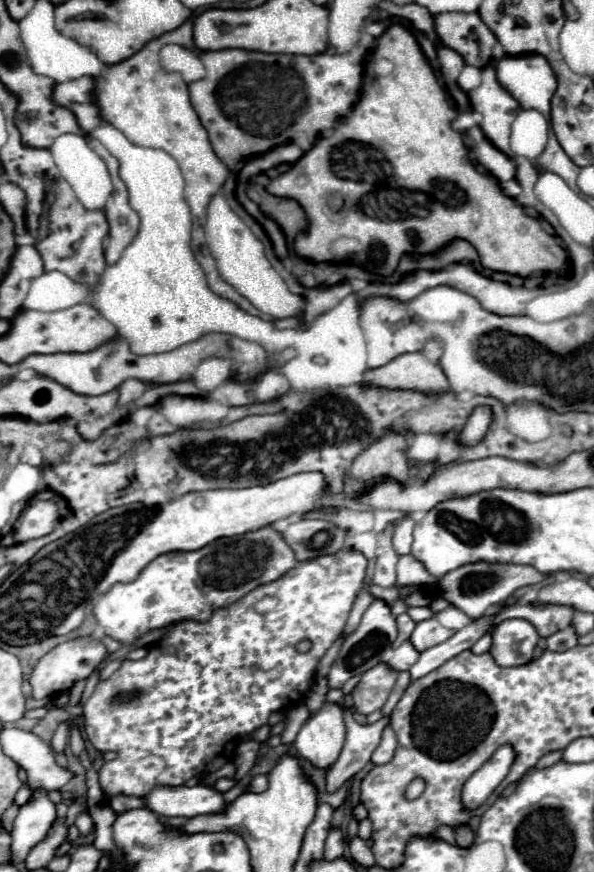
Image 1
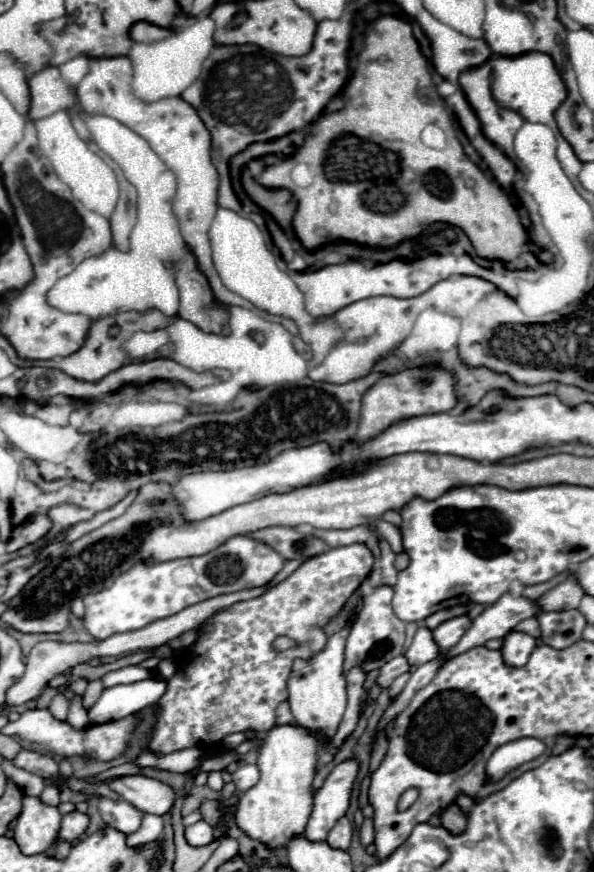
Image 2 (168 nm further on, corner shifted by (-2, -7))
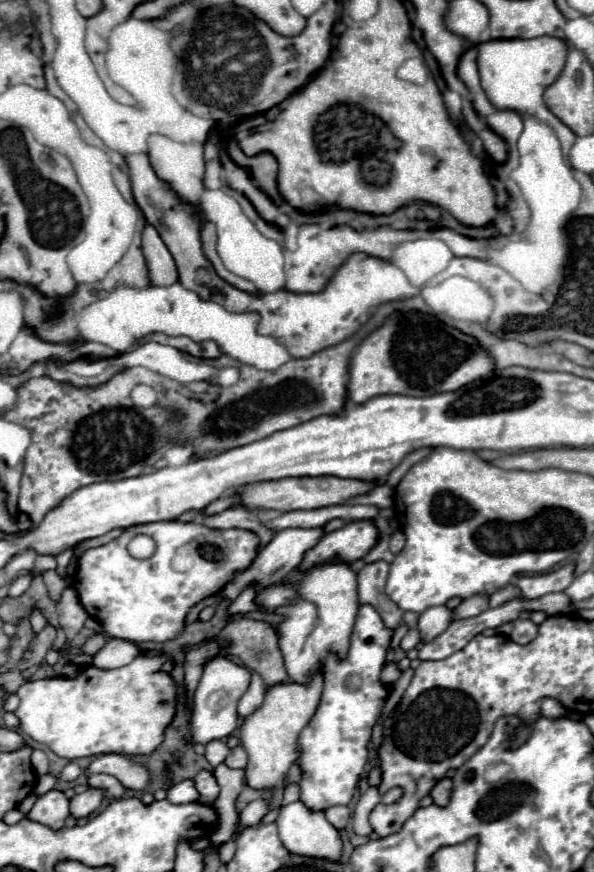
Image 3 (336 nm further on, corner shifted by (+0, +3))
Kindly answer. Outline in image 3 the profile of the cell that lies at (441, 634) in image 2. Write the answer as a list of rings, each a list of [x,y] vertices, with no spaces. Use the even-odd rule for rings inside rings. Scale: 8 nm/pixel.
[[[476,594],[476,596],[470,596],[466,598],[458,608],[454,608],[454,618],[460,620],[460,618],[470,618],[470,616],[476,616],[480,612],[484,612],[488,608],[488,594]]]

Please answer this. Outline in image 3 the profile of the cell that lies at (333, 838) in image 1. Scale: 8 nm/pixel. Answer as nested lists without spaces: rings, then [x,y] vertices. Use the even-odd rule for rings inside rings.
[[[330,806],[326,810],[326,818],[330,820],[330,824],[334,824],[334,828],[342,830],[350,818],[350,810],[348,806]]]

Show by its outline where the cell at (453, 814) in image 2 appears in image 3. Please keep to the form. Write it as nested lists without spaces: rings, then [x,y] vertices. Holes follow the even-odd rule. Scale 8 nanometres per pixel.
[[[442,778],[434,784],[434,788],[430,790],[430,796],[438,806],[446,806],[450,802],[450,792],[452,792],[452,780]]]

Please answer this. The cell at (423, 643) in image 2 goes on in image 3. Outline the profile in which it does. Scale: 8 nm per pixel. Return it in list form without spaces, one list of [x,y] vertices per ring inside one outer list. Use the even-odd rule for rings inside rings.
[[[434,606],[434,608],[428,608],[426,612],[420,614],[420,620],[418,620],[418,630],[420,630],[420,636],[422,640],[434,640],[434,636],[442,634],[454,620],[454,614],[448,606]]]

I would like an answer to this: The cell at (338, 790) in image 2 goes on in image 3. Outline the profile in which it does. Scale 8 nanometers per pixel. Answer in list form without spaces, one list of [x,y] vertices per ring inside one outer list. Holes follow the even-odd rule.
[[[362,604],[350,636],[350,648],[346,658],[328,654],[324,662],[324,692],[320,706],[308,726],[298,736],[298,766],[302,768],[300,778],[300,800],[308,808],[330,808],[334,804],[348,804],[356,792],[360,774],[368,762],[368,740],[374,724],[380,720],[384,702],[390,688],[380,682],[386,652],[390,646],[392,630],[386,628],[380,614]]]

